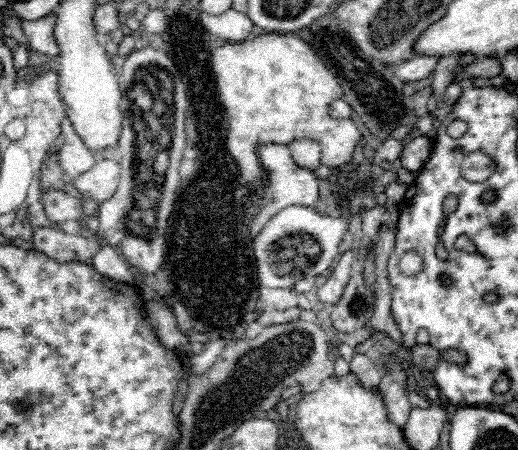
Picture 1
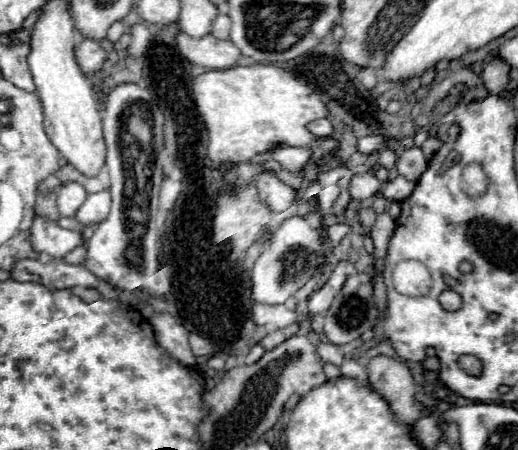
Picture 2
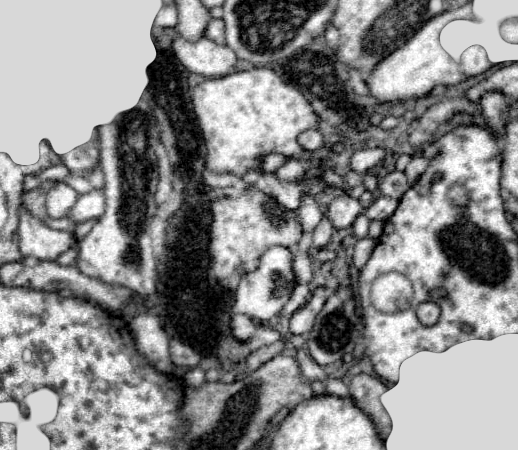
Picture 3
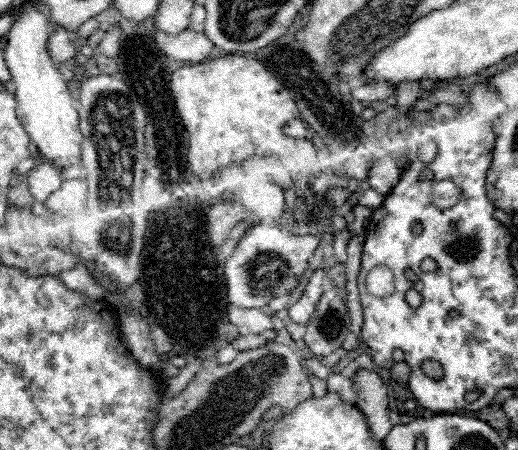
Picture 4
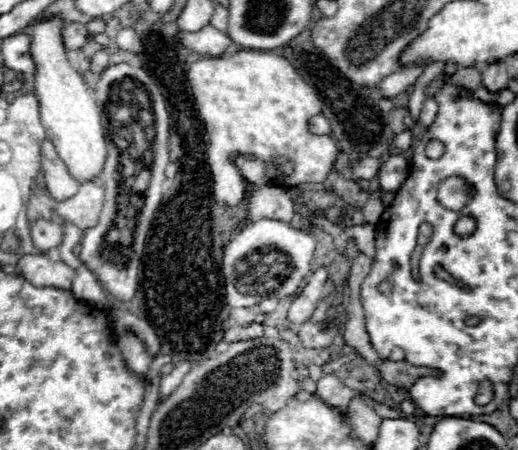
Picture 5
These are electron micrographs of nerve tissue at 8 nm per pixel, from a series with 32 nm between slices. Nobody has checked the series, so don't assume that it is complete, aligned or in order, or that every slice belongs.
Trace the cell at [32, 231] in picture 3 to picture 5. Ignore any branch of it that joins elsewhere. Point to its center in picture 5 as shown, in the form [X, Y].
[45, 234]

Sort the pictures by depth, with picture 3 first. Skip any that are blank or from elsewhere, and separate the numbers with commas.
3, 2, 4, 1, 5

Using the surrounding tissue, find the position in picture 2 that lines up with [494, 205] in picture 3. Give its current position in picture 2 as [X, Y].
[509, 191]

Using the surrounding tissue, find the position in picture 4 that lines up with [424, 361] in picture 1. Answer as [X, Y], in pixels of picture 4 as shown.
[400, 376]

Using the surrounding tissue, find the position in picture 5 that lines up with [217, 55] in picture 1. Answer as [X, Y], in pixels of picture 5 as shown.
[194, 70]

